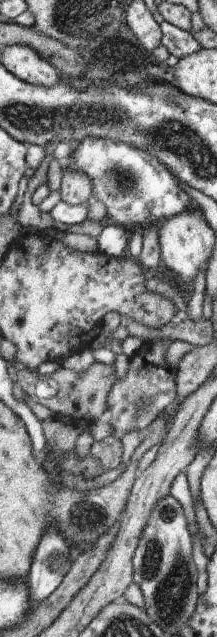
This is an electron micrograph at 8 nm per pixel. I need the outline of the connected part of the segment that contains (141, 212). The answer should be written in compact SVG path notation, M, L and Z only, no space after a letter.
M89 138L85 142L75 142L71 156L67 162L61 162L61 166L65 174L67 170L87 174L93 182L93 198L109 208L109 220L131 232L159 228L161 224L167 224L167 220L183 216L189 208L201 212L197 202L179 188L179 178L171 174L171 170L155 154L139 148L137 144L129 144L127 140Z

